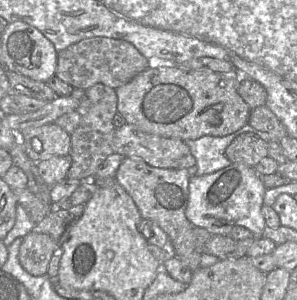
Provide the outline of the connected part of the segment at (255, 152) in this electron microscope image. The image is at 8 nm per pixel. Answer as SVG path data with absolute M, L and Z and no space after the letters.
M243 133L227 146L225 155L234 164L255 167L268 156L268 142L257 134Z

